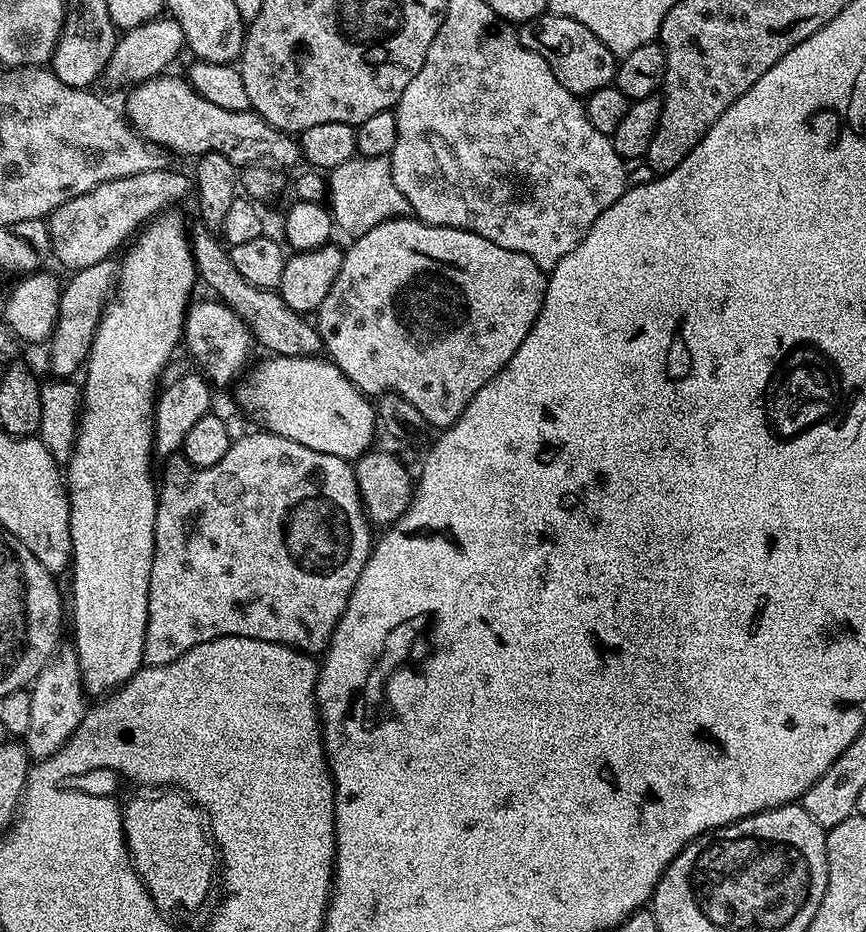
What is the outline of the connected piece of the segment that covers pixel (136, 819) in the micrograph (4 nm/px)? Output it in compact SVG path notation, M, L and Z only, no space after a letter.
M144 790L141 796L136 796L127 805L122 808L124 817L124 840L128 843L128 853L132 856L132 865L136 867L136 873L140 875L140 881L148 888L152 900L156 903L156 907L161 913L176 912L181 908L184 912L192 912L195 908L200 908L208 900L208 895L212 892L212 879L218 876L218 849L210 835L209 829L206 827L205 817L202 815L201 809L187 795L181 794L176 790Z

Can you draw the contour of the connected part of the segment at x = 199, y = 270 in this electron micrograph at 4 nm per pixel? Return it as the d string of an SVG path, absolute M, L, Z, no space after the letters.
M200 226L197 227L197 232L195 233L194 231L191 233L190 236L190 243L192 246L192 257L194 258L194 262L196 263L196 274L197 277L202 281L202 284L205 284L206 287L209 288L211 295L215 297L215 299L219 300L221 304L226 305L230 310L234 310L234 314L238 314L238 318L242 318L243 322L249 329L251 329L255 341L260 344L264 348L269 348L267 351L269 353L278 355L278 356L320 356L322 352L322 345L320 342L320 332L318 329L316 329L315 323L307 315L301 314L299 312L295 312L294 310L290 310L290 306L286 306L286 302L282 297L280 297L279 291L270 289L270 288L259 288L258 286L250 286L250 282L246 282L246 278L242 278L242 274L238 274L238 270L234 270L234 262L230 262L230 258L228 257L228 248L225 247L223 243L219 239L216 240L211 231L209 229Z

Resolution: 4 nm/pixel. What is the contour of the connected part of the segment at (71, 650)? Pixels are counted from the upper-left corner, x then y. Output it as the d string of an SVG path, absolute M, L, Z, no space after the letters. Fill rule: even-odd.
M61 647L40 671L30 691L30 726L24 731L22 743L28 749L29 757L47 758L60 751L60 747L71 738L86 711L86 693L75 647Z

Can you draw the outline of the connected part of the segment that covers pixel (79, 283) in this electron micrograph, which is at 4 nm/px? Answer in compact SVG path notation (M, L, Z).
M109 258L102 262L94 262L94 266L75 269L72 276L60 289L58 302L58 318L47 341L48 368L56 378L72 378L87 365L90 346L94 342L94 334L98 330L100 315L104 313L104 305L109 303L116 287L118 264Z

